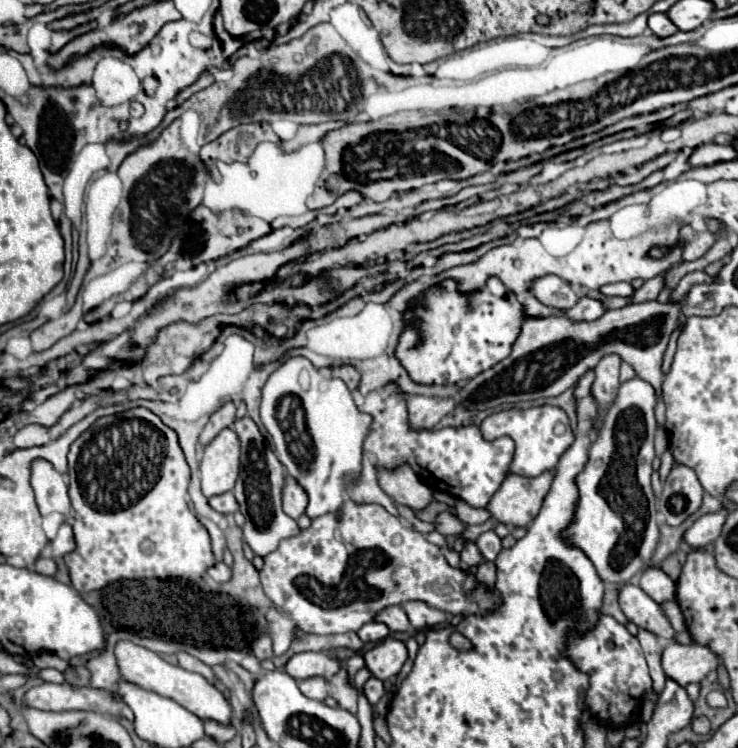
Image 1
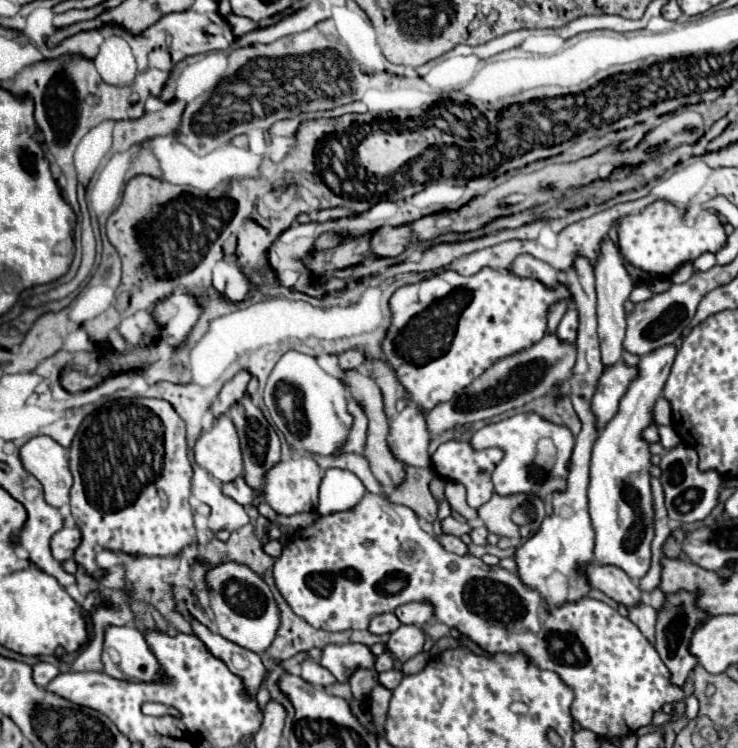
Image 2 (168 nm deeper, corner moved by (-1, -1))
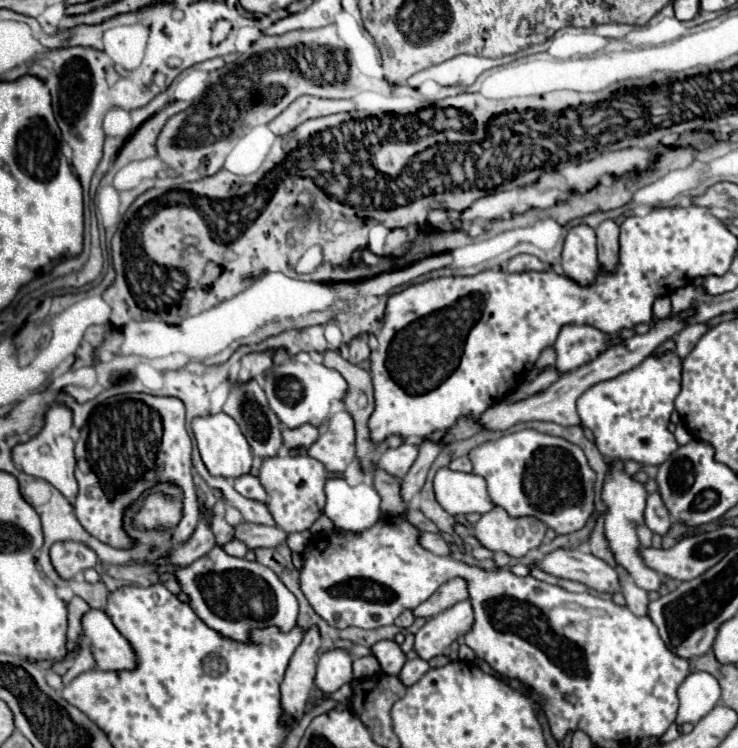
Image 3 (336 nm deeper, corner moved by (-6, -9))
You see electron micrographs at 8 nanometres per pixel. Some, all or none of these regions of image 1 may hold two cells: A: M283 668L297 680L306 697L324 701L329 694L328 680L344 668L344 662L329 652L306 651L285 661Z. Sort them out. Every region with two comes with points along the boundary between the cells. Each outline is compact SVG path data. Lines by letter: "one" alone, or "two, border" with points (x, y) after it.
A: two, border (297, 680), (319, 675), (327, 681)

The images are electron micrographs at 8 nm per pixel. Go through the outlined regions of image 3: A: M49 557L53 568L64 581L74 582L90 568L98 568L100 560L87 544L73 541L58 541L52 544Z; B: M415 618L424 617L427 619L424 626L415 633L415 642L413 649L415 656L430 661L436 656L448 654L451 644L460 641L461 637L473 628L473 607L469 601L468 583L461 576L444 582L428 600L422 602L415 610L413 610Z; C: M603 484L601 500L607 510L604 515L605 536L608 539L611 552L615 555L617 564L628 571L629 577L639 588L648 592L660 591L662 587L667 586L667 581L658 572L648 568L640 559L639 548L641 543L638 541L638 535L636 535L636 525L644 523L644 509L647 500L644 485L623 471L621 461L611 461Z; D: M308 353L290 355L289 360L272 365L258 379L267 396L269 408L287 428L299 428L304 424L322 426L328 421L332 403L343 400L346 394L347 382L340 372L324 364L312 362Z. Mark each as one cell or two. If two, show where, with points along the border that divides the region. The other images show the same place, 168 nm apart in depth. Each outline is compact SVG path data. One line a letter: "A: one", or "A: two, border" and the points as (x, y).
A: one
B: two, border (468, 599), (462, 599), (427, 619)
C: one
D: one

